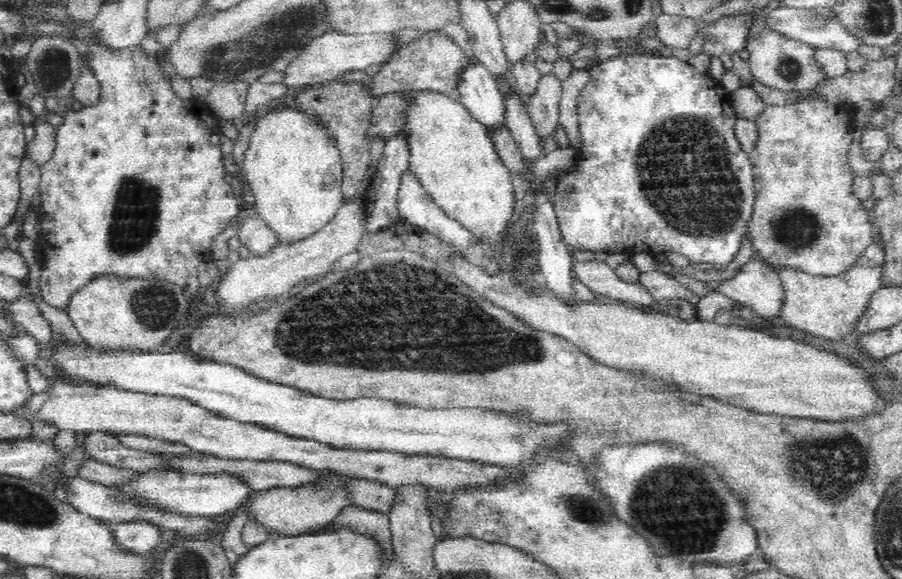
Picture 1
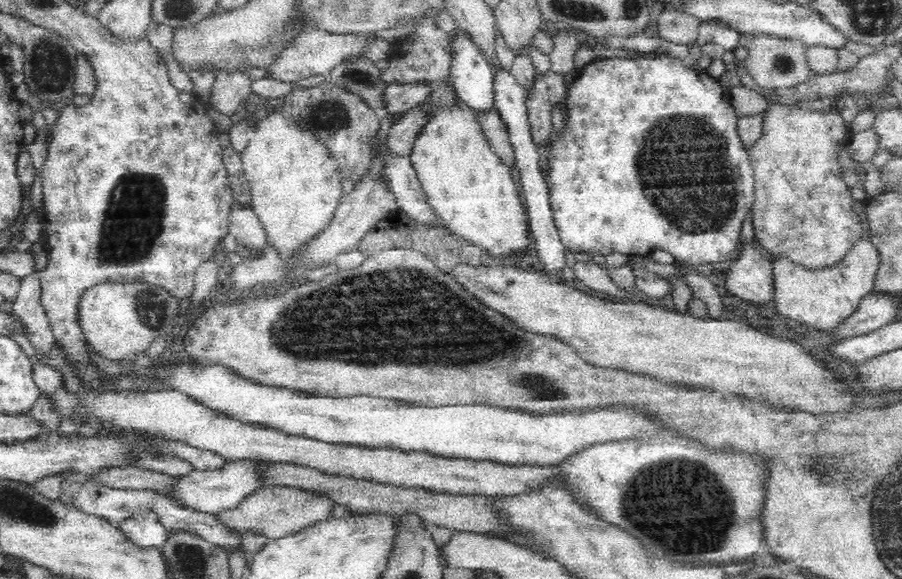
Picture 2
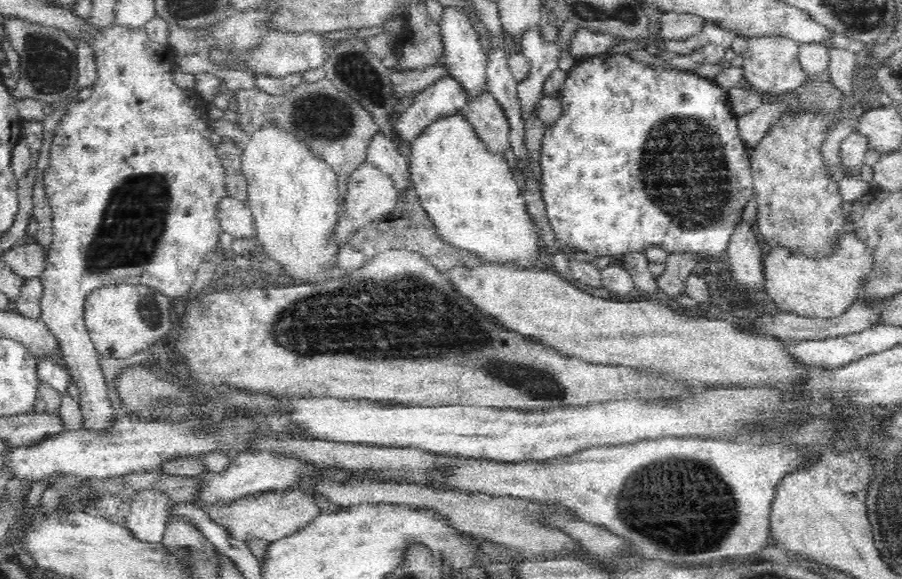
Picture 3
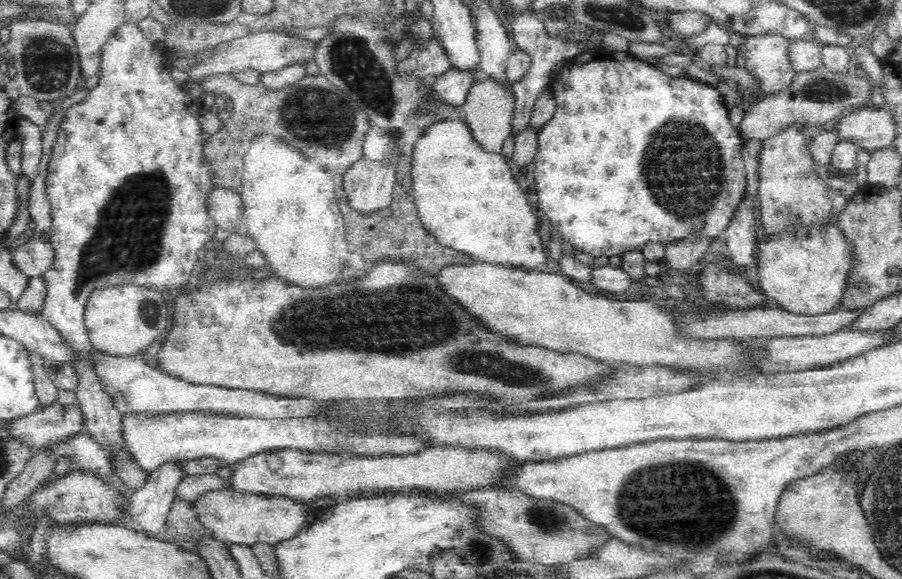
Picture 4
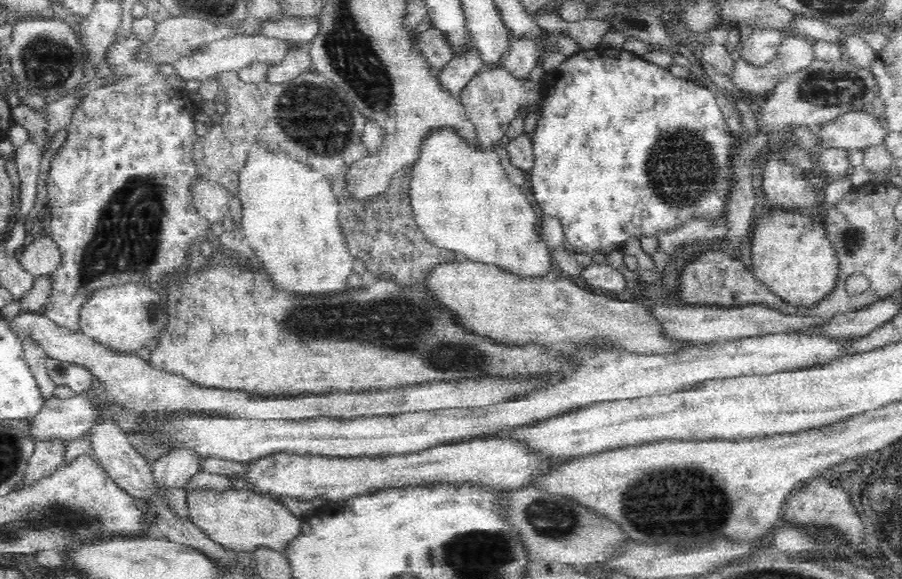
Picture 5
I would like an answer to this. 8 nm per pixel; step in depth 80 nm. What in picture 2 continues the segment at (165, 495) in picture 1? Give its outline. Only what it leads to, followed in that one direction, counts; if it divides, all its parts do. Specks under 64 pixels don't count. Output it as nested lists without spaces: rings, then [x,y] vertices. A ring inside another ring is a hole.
[[[244,460],[225,461],[220,469],[215,470],[194,470],[186,477],[179,478],[179,484],[175,487],[175,494],[172,496],[188,505],[190,508],[202,512],[216,514],[221,510],[236,508],[243,498],[266,487],[266,476],[262,476],[262,466],[270,464],[268,460]]]

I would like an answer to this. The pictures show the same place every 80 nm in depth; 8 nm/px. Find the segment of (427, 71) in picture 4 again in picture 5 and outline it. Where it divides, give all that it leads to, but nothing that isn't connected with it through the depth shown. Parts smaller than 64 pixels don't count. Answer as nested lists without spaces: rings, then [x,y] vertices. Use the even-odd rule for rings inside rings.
[[[431,26],[419,34],[418,47],[428,59],[430,67],[442,70],[443,66],[455,55],[454,47],[448,41],[448,35],[442,29]]]

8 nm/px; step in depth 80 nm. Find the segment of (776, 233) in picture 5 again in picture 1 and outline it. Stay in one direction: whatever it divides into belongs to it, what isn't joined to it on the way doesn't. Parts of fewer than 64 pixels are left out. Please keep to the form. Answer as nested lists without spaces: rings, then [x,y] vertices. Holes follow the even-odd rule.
[[[872,242],[858,255],[855,263],[840,274],[814,275],[790,265],[782,265],[778,270],[783,292],[781,318],[795,330],[826,340],[843,339],[851,333],[870,297],[881,286],[879,276],[884,261],[883,248]]]

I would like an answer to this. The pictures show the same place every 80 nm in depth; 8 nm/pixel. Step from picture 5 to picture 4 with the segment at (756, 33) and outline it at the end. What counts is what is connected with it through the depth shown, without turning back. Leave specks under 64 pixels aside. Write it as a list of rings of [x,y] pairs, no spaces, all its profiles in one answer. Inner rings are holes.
[[[762,33],[746,37],[743,45],[746,67],[764,82],[763,94],[786,88],[796,76],[787,57],[791,40],[778,33]]]

